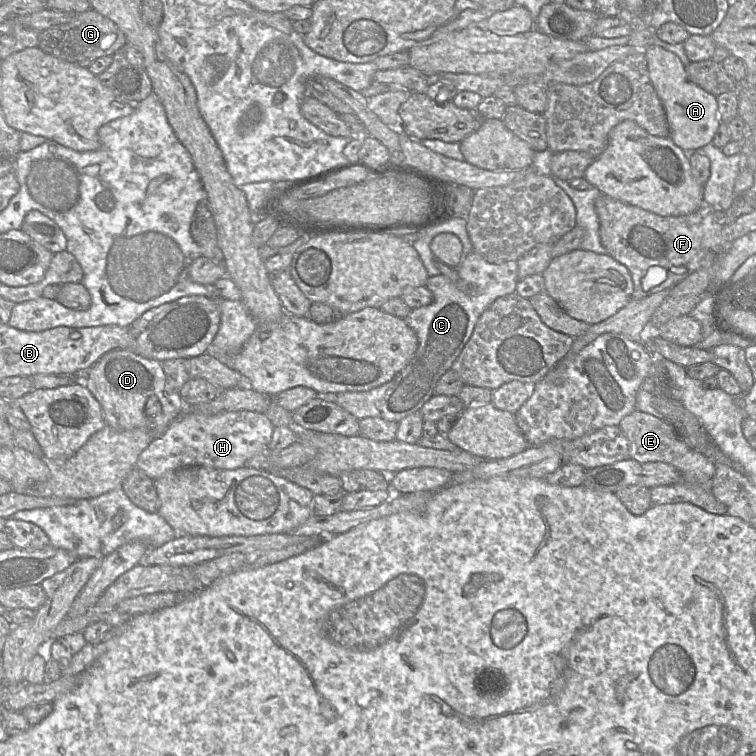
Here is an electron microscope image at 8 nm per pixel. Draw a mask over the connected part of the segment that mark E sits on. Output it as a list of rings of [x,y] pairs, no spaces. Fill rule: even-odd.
[[[634,410],[621,420],[619,426],[630,442],[631,459],[642,463],[664,462],[674,466],[681,474],[682,480],[678,483],[651,488],[652,505],[689,502],[710,513],[727,514],[727,507],[718,501],[712,492],[715,473],[714,461],[705,454],[690,448],[680,437],[675,427],[666,419]]]

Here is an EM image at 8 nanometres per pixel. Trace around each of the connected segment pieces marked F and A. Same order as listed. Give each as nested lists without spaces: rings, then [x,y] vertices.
[[[601,194],[595,200],[595,210],[602,245],[631,274],[634,284],[632,300],[670,290],[692,273],[712,266],[728,248],[723,237],[725,224],[717,217],[711,205],[703,205],[695,212],[683,216],[660,216]]]
[[[648,45],[644,51],[649,78],[663,105],[672,141],[683,151],[711,143],[721,123],[717,97],[688,79],[685,66],[676,54],[657,45]]]

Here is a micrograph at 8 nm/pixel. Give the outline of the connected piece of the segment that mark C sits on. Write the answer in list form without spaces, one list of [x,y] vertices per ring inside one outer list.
[[[472,251],[456,268],[460,277],[457,282],[453,283],[442,274],[429,277],[425,286],[432,292],[433,302],[412,309],[404,319],[418,338],[417,350],[407,366],[389,382],[369,391],[331,393],[337,397],[336,403],[359,421],[379,417],[399,423],[419,411],[434,395],[439,379],[451,369],[463,351],[484,311],[498,298],[516,291],[517,260],[493,264]]]

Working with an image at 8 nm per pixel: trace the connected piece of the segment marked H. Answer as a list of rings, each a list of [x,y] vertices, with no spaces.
[[[241,410],[205,415],[186,411],[174,419],[164,433],[141,452],[136,466],[152,480],[189,466],[222,470],[242,468],[250,458],[268,449],[273,429],[273,424],[264,413]]]

